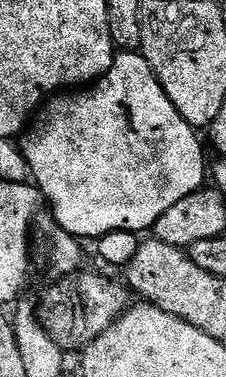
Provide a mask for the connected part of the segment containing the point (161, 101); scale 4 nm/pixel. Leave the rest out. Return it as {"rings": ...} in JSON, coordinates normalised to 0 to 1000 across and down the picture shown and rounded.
{"rings":[[[518,135],[500,146],[487,186],[465,202],[442,204],[425,231],[403,239],[301,239],[279,249],[235,252],[164,294],[150,310],[155,326],[119,342],[115,358],[102,363],[102,371],[111,369],[106,382],[97,379],[106,435],[142,454],[146,472],[137,469],[137,475],[150,480],[155,496],[173,499],[177,517],[204,533],[208,549],[212,541],[230,549],[230,573],[265,592],[261,613],[270,618],[341,631],[376,631],[372,626],[438,631],[491,615],[637,621],[650,605],[655,613],[686,607],[699,578],[717,568],[735,568],[735,557],[752,557],[752,546],[774,546],[783,536],[805,536],[805,525],[889,507],[907,496],[903,393],[885,385],[881,366],[867,363],[881,361],[872,342],[845,340],[823,324],[823,313],[805,313],[805,302],[788,302],[788,292],[770,292],[770,271],[752,271],[752,260],[735,260],[735,239],[717,239],[664,164],[646,164],[646,154],[615,135]]]}

